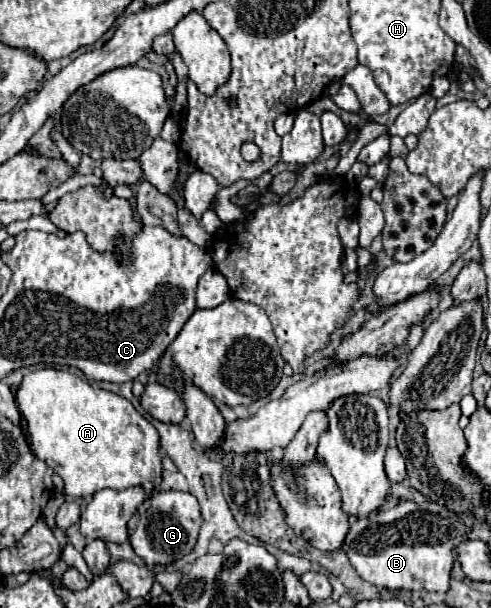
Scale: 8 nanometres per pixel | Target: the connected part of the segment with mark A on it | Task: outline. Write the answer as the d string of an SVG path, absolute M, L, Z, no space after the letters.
M41 369L41 371L35 371L31 375L27 375L21 383L21 387L17 389L17 405L19 405L19 411L23 415L23 419L27 421L27 435L29 435L29 441L31 441L31 449L35 447L35 455L47 463L47 467L51 467L65 483L65 495L69 497L91 497L95 495L97 491L105 489L105 487L111 487L111 489L129 489L129 487L143 487L145 491L153 491L153 489L159 489L161 481L163 481L163 467L161 467L161 455L159 455L159 435L157 435L157 429L121 395L113 393L113 391L105 391L105 389L97 389L97 387L91 387L87 381L79 379L77 375L69 373L69 371L57 371L57 369Z

